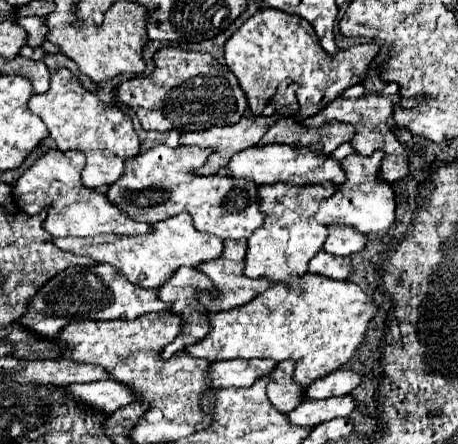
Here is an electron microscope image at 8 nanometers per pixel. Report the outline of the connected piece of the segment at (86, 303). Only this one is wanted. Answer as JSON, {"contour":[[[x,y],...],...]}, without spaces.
{"contour":[[[92,265],[92,267],[70,267],[48,281],[42,291],[34,297],[28,307],[28,315],[18,323],[32,327],[36,335],[56,337],[68,323],[76,319],[106,321],[106,319],[136,319],[150,311],[166,311],[172,303],[164,303],[158,297],[158,291],[148,291],[130,283],[120,271],[110,265]]]}

